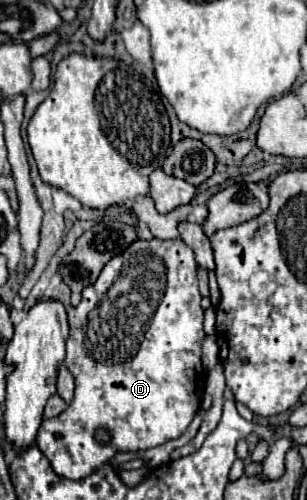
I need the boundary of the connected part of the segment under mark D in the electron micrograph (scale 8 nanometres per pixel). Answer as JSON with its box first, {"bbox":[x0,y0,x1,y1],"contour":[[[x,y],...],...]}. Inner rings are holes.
{"bbox":[38,238,206,480],"contour":[[[152,238],[152,240],[134,240],[124,252],[120,252],[118,256],[114,256],[100,272],[98,280],[90,286],[86,286],[82,290],[82,300],[78,306],[72,306],[70,304],[70,288],[62,282],[54,288],[52,300],[64,304],[66,308],[66,314],[68,314],[68,326],[70,326],[70,334],[68,334],[68,340],[66,340],[66,358],[64,358],[64,366],[70,370],[72,378],[74,378],[74,400],[72,404],[68,404],[68,408],[56,416],[56,418],[48,418],[42,422],[40,430],[38,430],[38,448],[40,452],[50,460],[50,466],[52,470],[58,474],[58,476],[64,476],[68,480],[82,480],[86,476],[90,476],[94,470],[98,470],[100,466],[104,466],[108,460],[114,458],[116,452],[138,452],[138,450],[148,450],[148,448],[154,448],[154,446],[160,446],[168,440],[174,440],[174,438],[180,438],[186,428],[190,426],[192,418],[196,416],[198,408],[200,408],[200,402],[202,402],[202,394],[204,394],[204,386],[206,386],[206,368],[200,360],[202,356],[202,342],[204,342],[204,328],[202,328],[202,322],[204,322],[204,310],[200,306],[200,292],[198,292],[198,264],[194,260],[194,252],[192,248],[184,242],[184,240],[160,240],[160,238]],[[102,426],[102,428],[108,428],[112,432],[112,442],[102,446],[100,442],[96,442],[94,438],[94,432],[96,428]]]}

